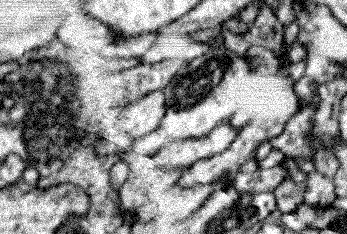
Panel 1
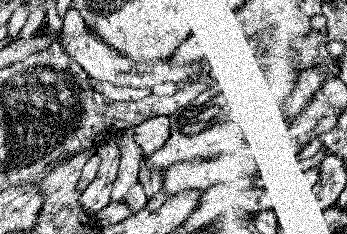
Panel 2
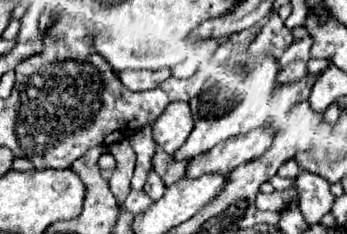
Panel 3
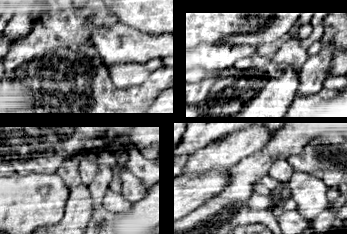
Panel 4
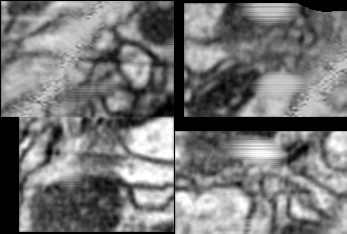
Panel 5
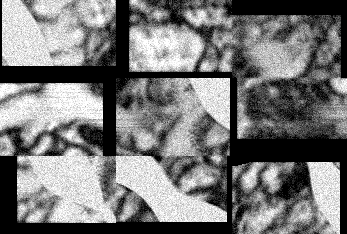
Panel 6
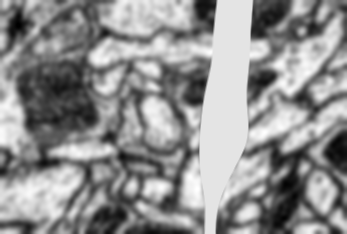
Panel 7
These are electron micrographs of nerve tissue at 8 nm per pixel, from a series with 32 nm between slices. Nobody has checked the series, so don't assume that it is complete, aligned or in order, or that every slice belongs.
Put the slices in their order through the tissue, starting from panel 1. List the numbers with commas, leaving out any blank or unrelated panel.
1, 2, 3, 4, 5, 6, 7

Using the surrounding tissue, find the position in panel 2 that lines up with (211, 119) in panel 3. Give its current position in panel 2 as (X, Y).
(188, 131)

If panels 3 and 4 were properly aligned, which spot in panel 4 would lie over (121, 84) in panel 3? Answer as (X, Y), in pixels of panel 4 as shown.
(106, 77)

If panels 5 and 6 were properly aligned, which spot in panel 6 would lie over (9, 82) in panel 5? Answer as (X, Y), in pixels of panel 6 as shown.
(169, 145)

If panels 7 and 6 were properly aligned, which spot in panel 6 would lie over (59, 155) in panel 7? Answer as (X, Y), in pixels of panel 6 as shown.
(182, 17)

